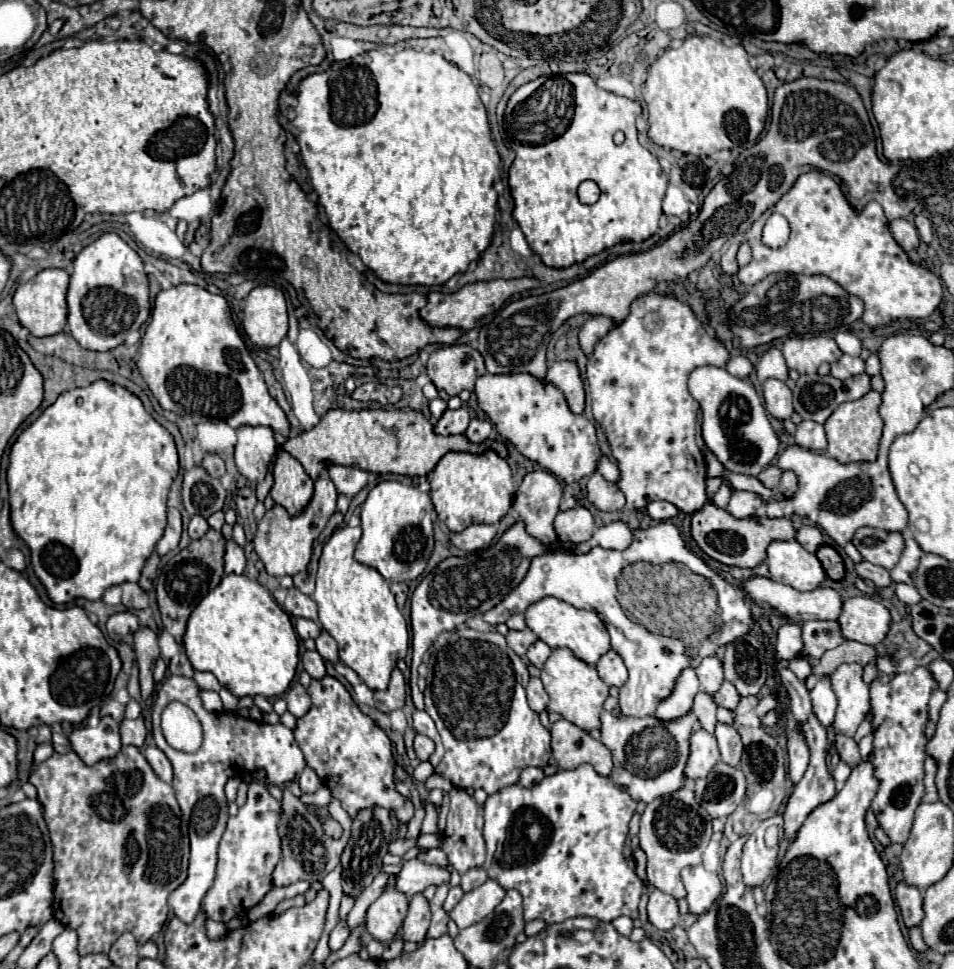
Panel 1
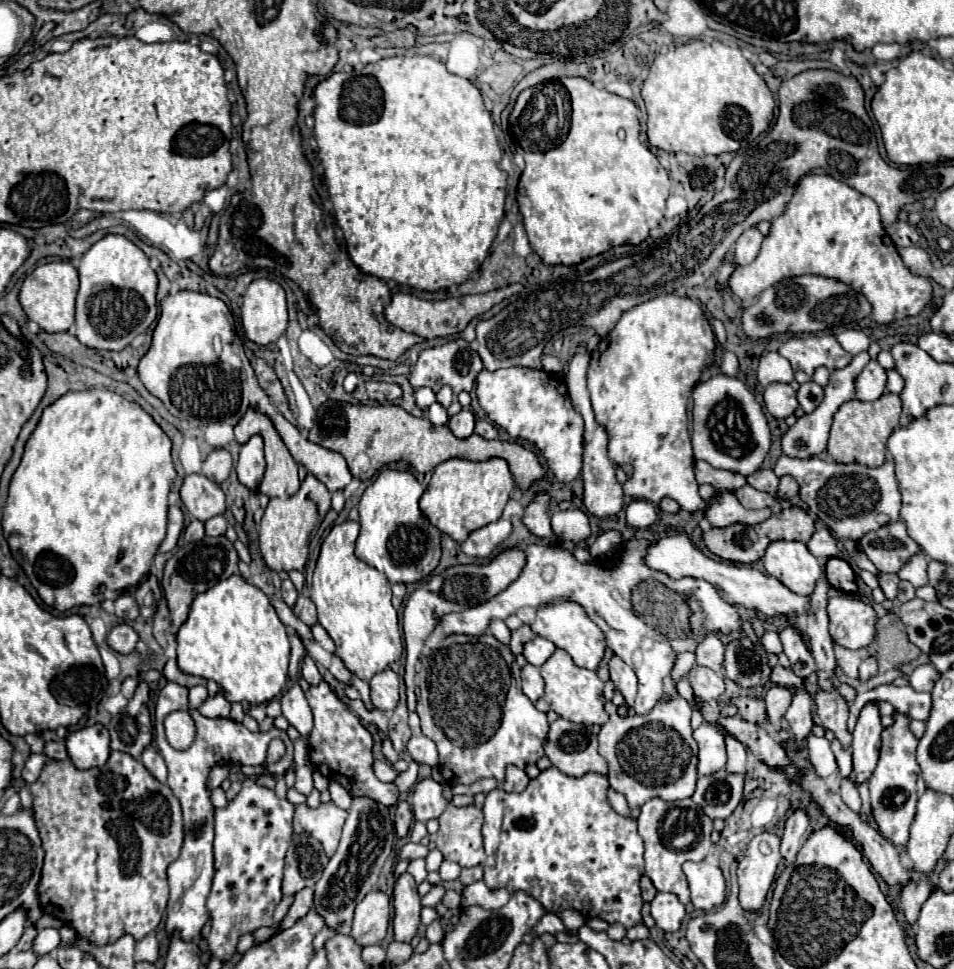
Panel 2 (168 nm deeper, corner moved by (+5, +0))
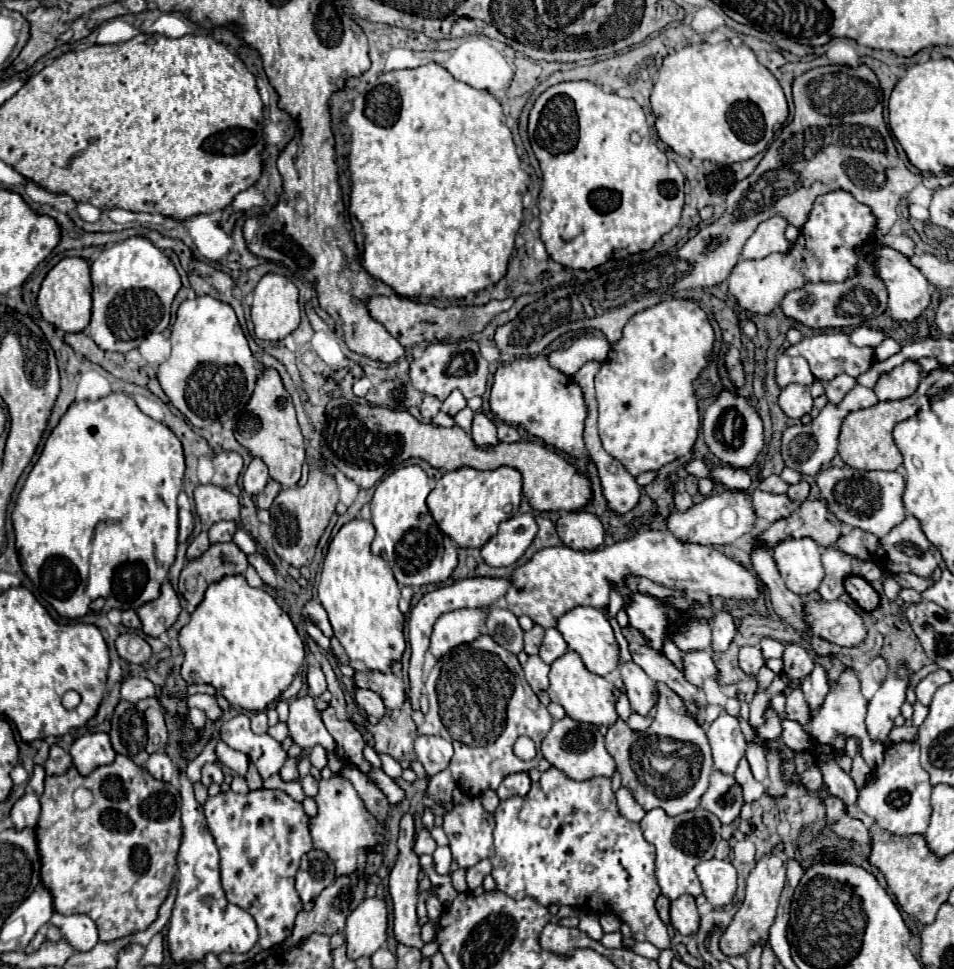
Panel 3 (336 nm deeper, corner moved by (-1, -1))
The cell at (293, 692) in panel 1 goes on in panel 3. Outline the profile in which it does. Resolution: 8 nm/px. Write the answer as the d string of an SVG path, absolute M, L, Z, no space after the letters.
M311 696L295 698L289 704L287 726L289 726L289 736L297 746L313 748L315 744L321 744L325 750L335 750L335 740L327 732Z

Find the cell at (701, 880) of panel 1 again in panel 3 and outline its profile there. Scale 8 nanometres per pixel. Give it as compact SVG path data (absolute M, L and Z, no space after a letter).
M707 860L697 866L697 876L707 902L715 908L727 906L737 890L737 870L729 860Z

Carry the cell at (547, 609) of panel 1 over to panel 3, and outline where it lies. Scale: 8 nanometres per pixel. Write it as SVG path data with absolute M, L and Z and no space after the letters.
M583 606L573 608L571 612L567 612L565 616L559 618L557 630L563 634L569 648L579 652L579 656L583 658L589 672L605 676L619 666L619 644L615 640L615 634L613 634L613 628L611 628L609 620L605 618L605 614L601 610L583 608Z

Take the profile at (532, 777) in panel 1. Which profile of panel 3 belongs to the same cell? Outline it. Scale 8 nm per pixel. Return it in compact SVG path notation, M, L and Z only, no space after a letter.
M519 772L519 774L507 776L501 782L497 794L499 794L501 800L507 800L511 796L525 796L529 792L529 786L531 786L531 778L525 772Z

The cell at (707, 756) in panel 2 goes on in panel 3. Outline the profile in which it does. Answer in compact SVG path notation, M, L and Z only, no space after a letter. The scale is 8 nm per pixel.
M721 712L707 728L707 738L713 750L713 762L719 772L733 774L739 760L745 756L745 736L739 728L739 718Z

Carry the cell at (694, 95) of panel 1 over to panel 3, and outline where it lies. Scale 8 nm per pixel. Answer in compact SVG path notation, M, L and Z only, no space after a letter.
M729 40L719 44L689 44L671 52L659 68L659 76L651 92L651 106L657 116L655 128L659 138L669 148L673 148L679 156L711 160L717 164L743 162L763 152L769 148L789 116L787 98L777 78L757 62L749 46L733 46Z

